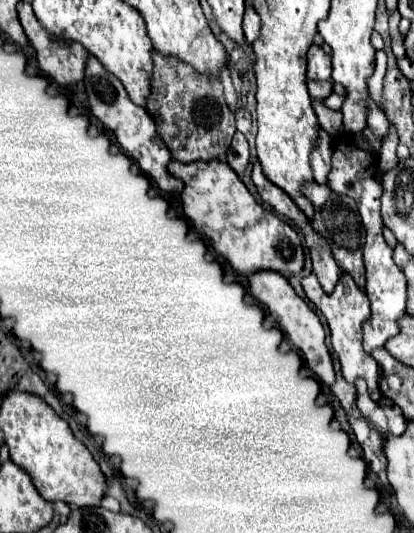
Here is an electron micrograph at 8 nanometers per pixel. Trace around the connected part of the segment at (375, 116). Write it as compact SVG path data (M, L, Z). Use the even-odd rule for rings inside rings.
M370 100L370 112L368 112L368 128L378 134L378 138L382 140L388 132L388 120L384 116L384 112Z

